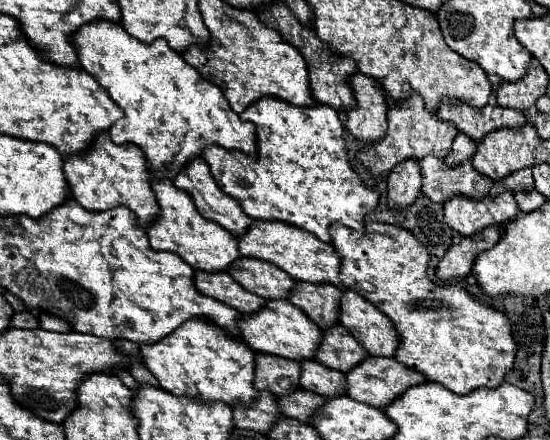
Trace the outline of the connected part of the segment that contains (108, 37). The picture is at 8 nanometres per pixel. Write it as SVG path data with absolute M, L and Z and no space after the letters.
M96 20L90 26L82 26L72 44L78 50L82 68L102 84L126 114L108 130L112 142L136 144L144 152L154 180L174 180L188 162L202 156L208 144L256 158L256 126L242 122L226 104L222 90L202 80L196 68L190 68L166 40L142 44L120 24Z

